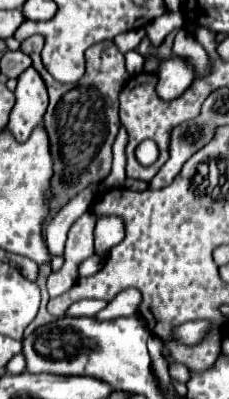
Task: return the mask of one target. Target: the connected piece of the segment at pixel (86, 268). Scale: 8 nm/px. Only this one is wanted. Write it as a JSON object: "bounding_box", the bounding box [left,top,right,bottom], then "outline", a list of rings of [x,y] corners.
{"bounding_box":[79,254,102,277],"outline":[[[94,254],[87,260],[84,260],[79,266],[79,276],[88,277],[96,274],[102,268],[101,259]]]}

